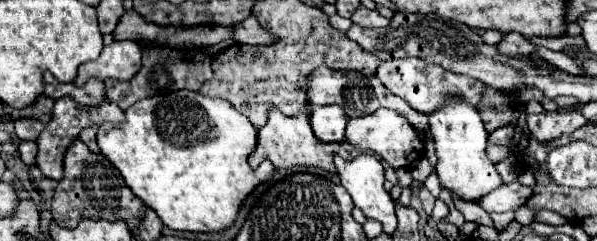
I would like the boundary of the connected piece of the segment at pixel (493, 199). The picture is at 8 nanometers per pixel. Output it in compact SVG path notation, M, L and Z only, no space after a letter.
M512 182L512 184L504 184L504 186L496 188L488 196L484 196L478 204L490 214L492 212L508 212L508 210L516 212L520 206L526 206L526 200L530 200L530 198L532 198L530 186Z

